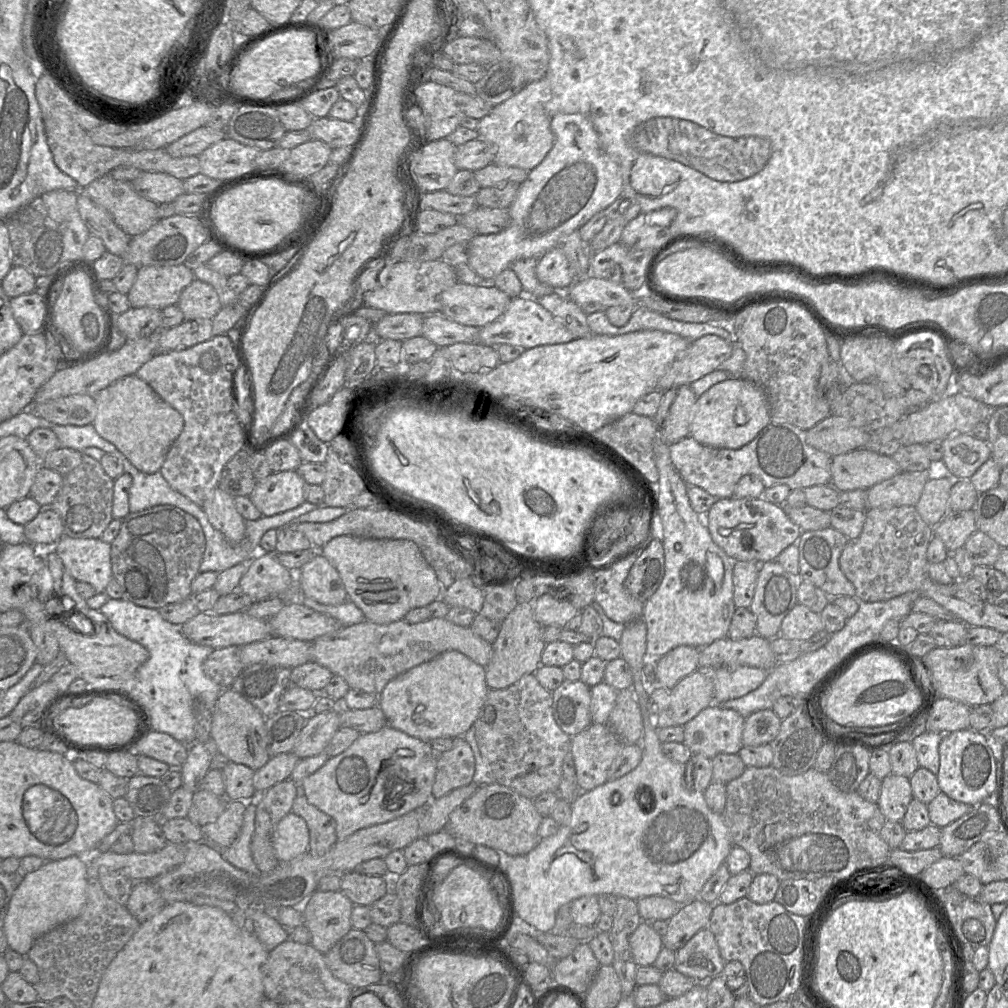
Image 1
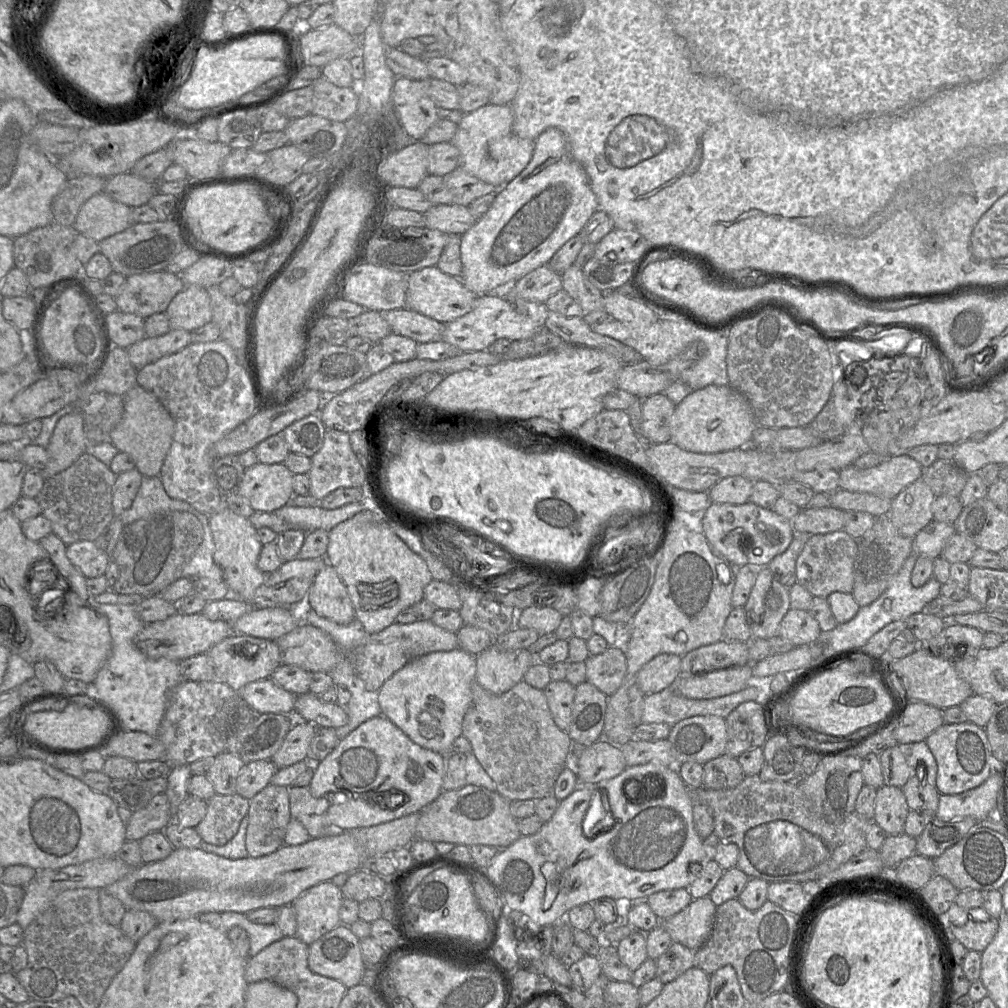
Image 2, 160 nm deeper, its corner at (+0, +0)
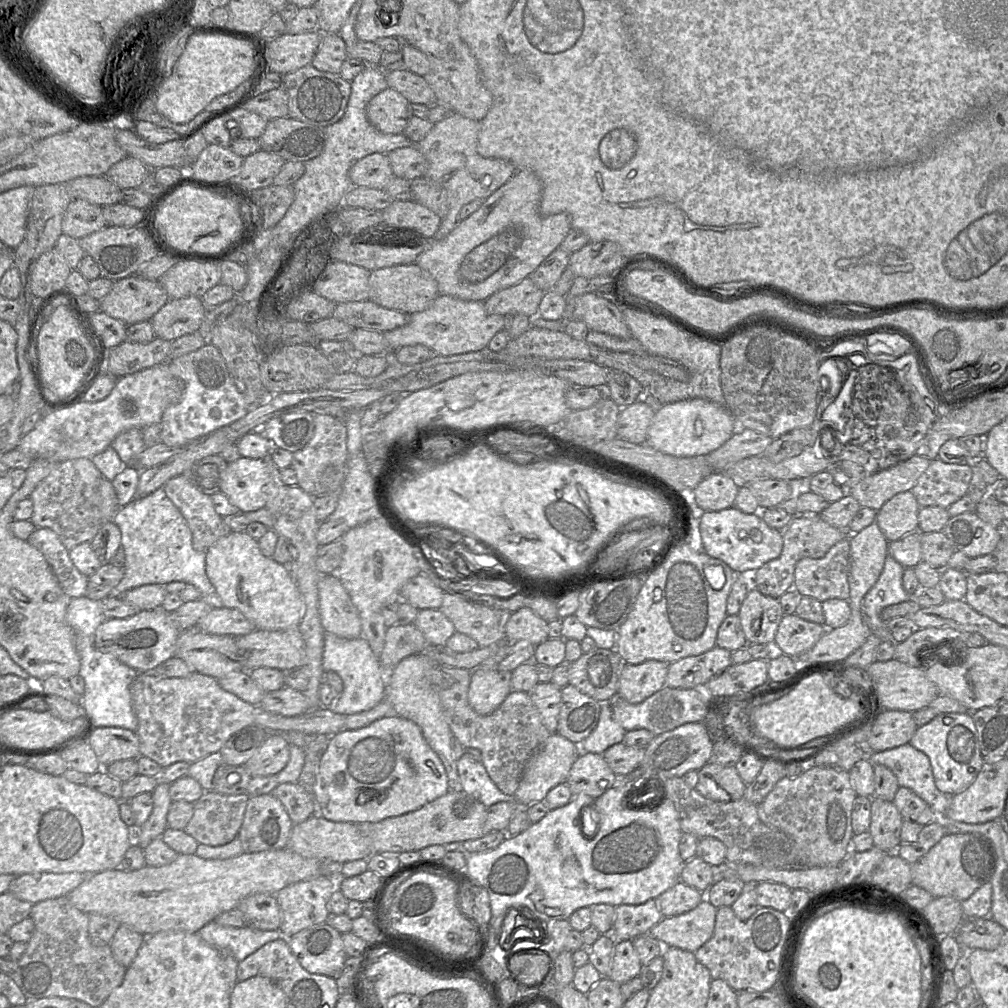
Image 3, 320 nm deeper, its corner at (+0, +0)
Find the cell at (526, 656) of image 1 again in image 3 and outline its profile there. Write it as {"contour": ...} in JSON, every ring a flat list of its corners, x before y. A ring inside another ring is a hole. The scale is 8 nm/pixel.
{"contour":[[473,670,468,701,474,711,480,715,487,715,496,710,513,691,511,675,512,671]]}

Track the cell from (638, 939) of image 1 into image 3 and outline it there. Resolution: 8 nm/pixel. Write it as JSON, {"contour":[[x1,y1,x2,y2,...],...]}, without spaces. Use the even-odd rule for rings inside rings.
{"contour":[[633,940,617,941,611,959,610,979,623,984,638,977,642,963,634,948]]}

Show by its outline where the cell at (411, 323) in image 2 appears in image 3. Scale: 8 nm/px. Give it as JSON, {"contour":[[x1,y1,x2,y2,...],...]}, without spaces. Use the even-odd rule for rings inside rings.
{"contour":[[371,300,336,304,333,313,333,317,353,328,383,333,406,325,409,315,411,314,384,308]]}

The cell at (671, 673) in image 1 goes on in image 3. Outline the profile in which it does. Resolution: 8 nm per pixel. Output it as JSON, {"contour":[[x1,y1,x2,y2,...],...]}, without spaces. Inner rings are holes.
{"contour":[[657,660,624,663,618,681,618,695,632,704,643,702,665,686,668,665]]}

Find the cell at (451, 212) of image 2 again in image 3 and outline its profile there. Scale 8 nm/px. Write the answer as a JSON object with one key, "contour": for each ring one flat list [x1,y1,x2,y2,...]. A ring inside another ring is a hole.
{"contour":[[395,200,382,211,383,223,399,229,411,229,425,239,433,239,442,218,414,200]]}

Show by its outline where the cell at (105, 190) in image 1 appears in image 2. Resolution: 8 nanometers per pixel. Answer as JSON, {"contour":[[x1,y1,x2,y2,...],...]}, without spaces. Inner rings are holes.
{"contour":[[100,192,82,205,73,227,99,243,133,224,132,208]]}

